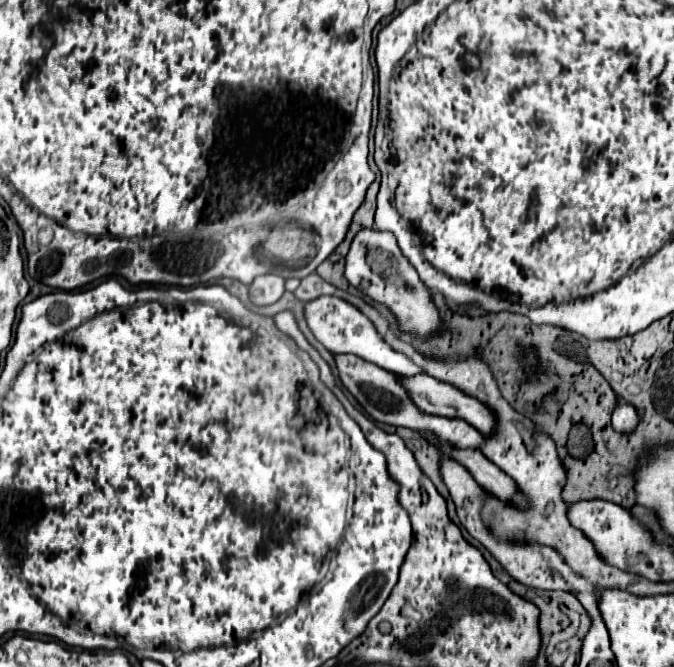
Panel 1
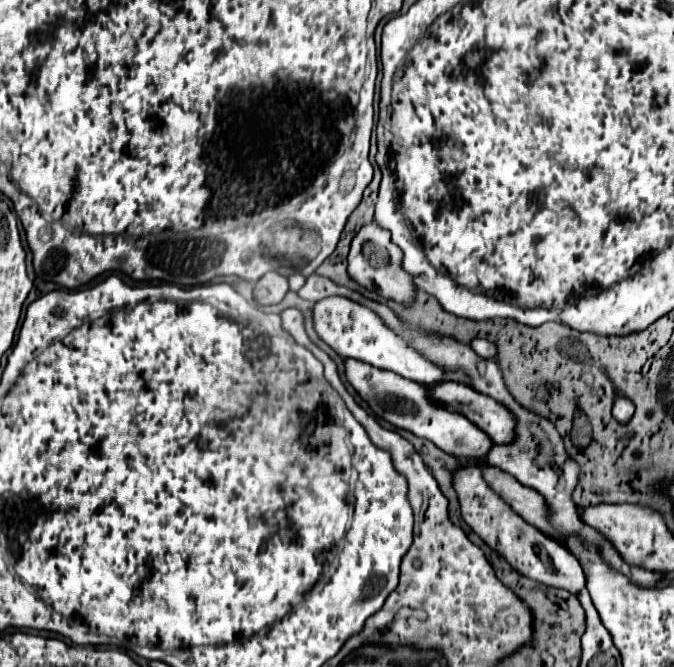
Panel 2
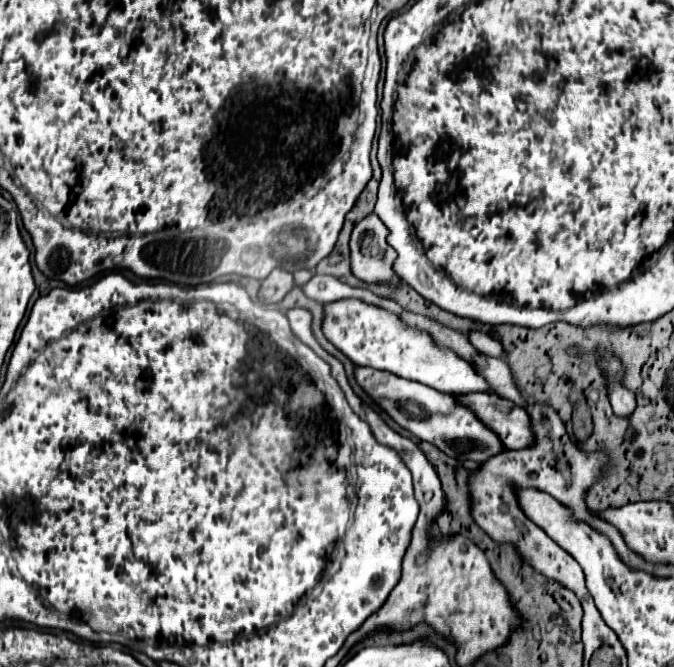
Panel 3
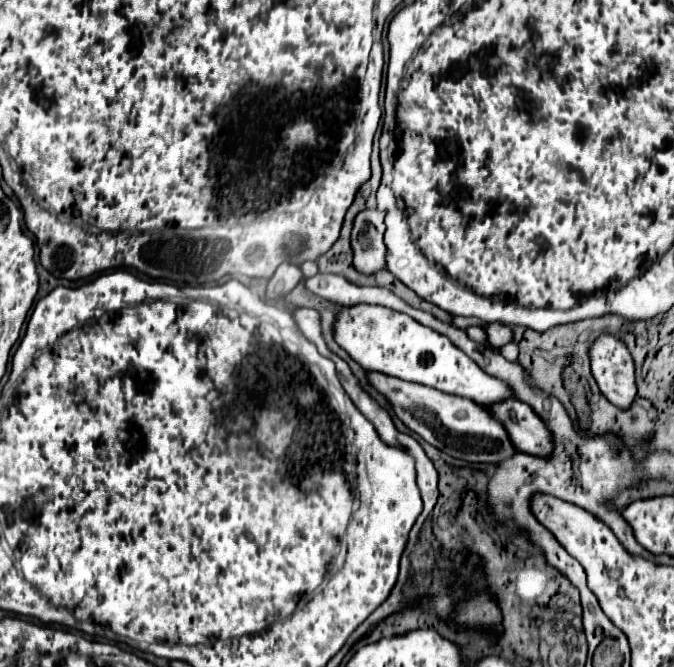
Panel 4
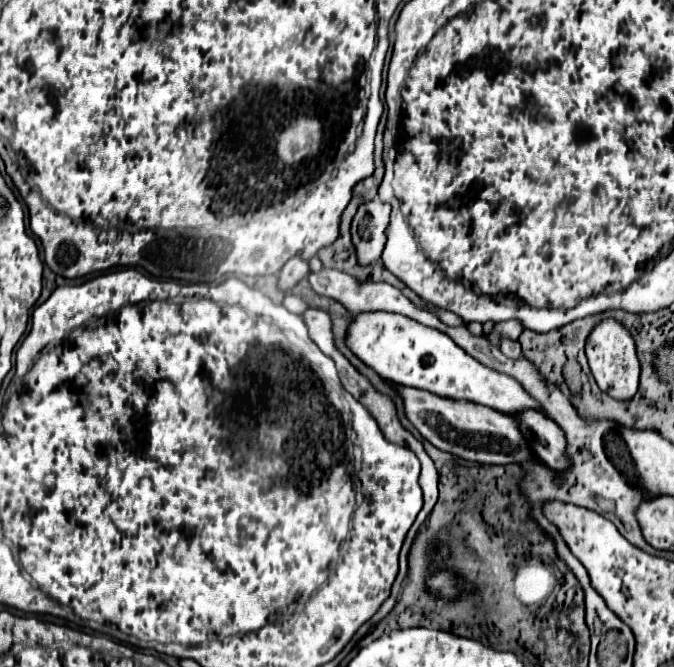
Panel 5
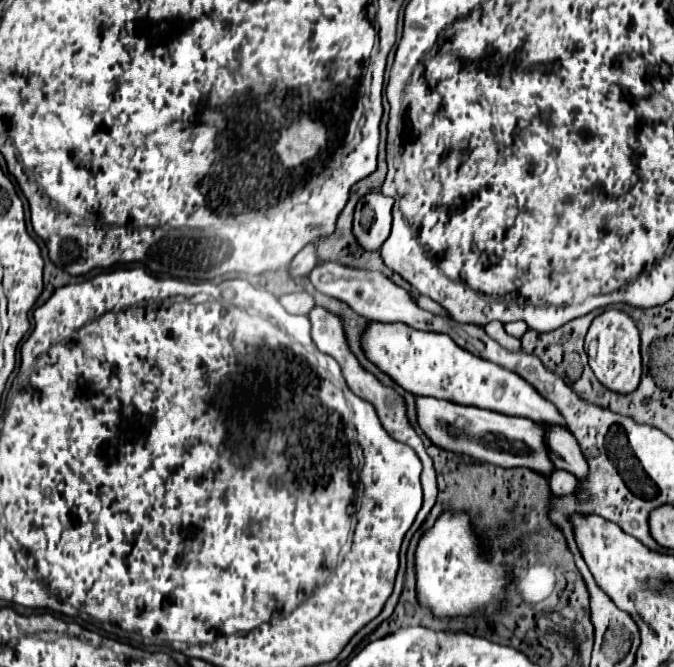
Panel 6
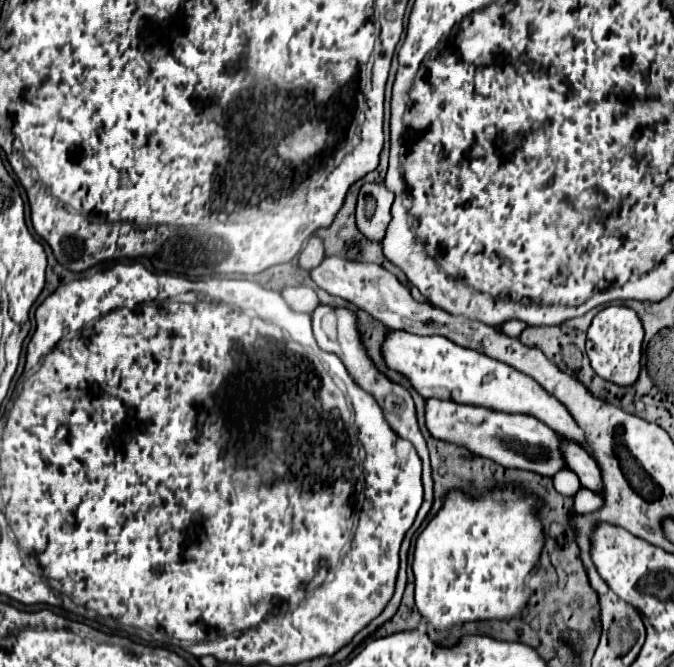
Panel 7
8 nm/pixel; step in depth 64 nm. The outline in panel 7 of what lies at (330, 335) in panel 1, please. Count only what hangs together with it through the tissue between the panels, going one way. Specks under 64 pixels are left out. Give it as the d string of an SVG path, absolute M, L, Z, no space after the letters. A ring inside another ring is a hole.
M388 330L382 340L382 358L386 366L402 374L422 398L478 404L492 410L504 410L508 414L530 414L560 436L570 436L570 440L578 440L578 444L586 446L584 432L576 428L576 422L568 416L568 410L556 398L548 396L536 380L516 372L504 362L482 356L476 350L464 350L446 336L418 336L404 330Z

